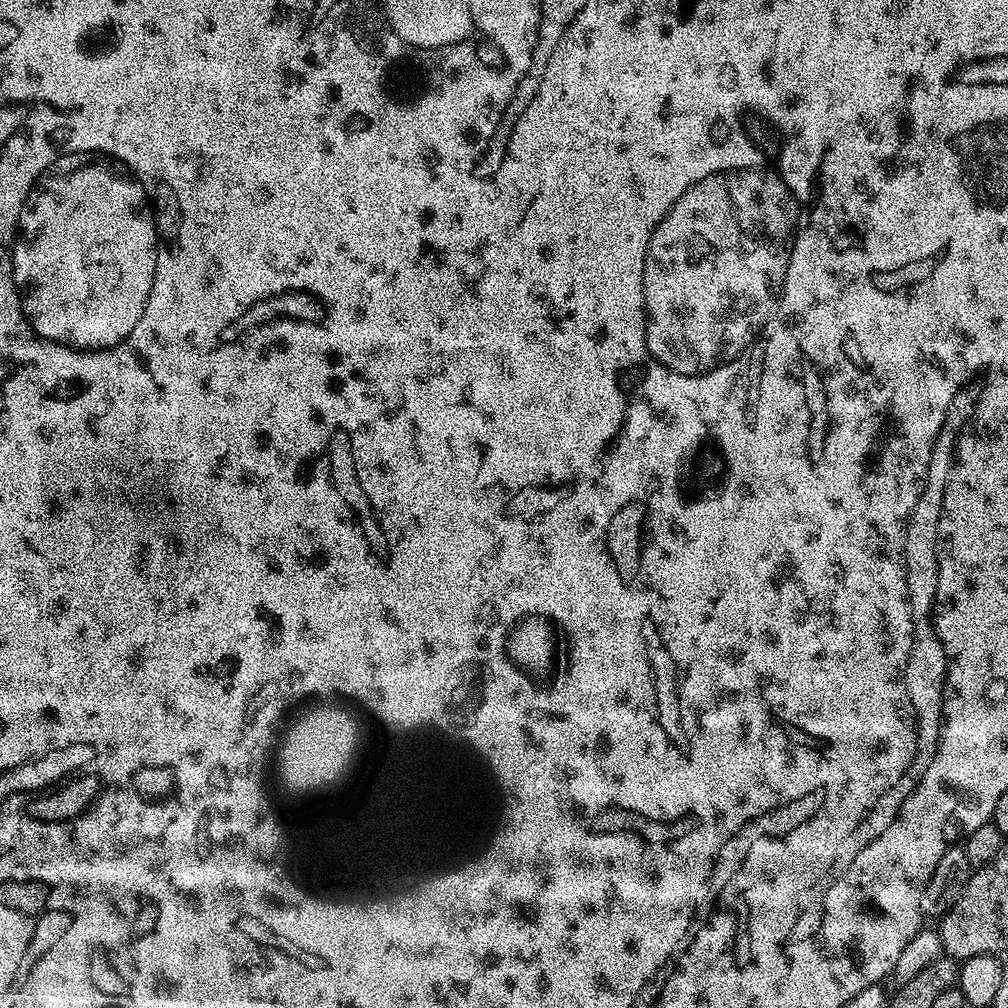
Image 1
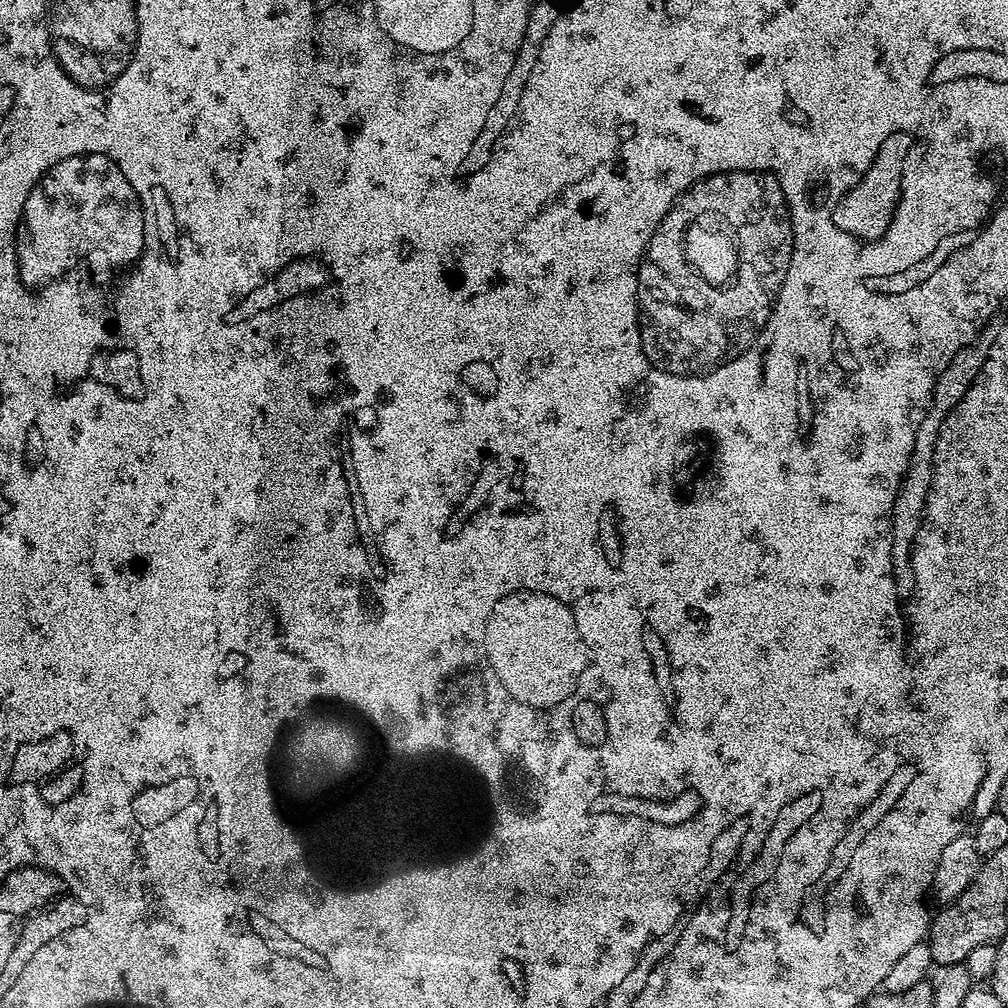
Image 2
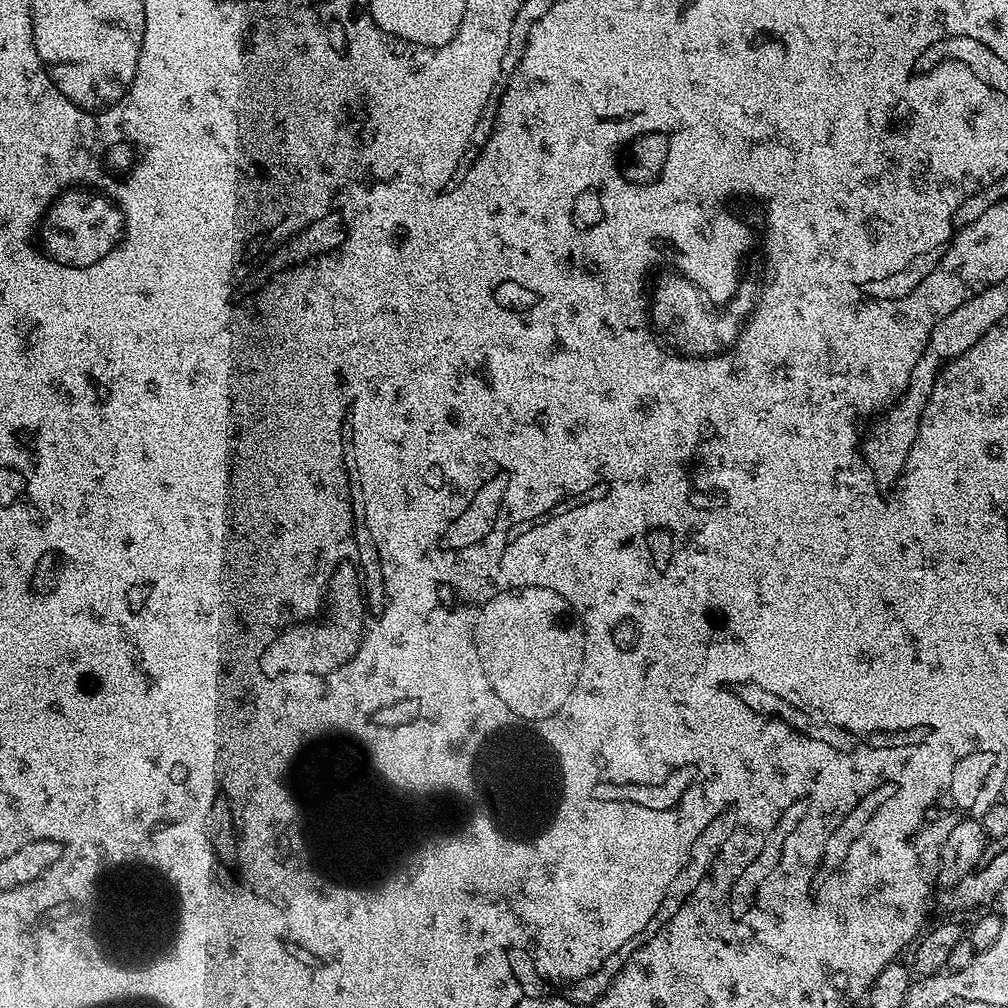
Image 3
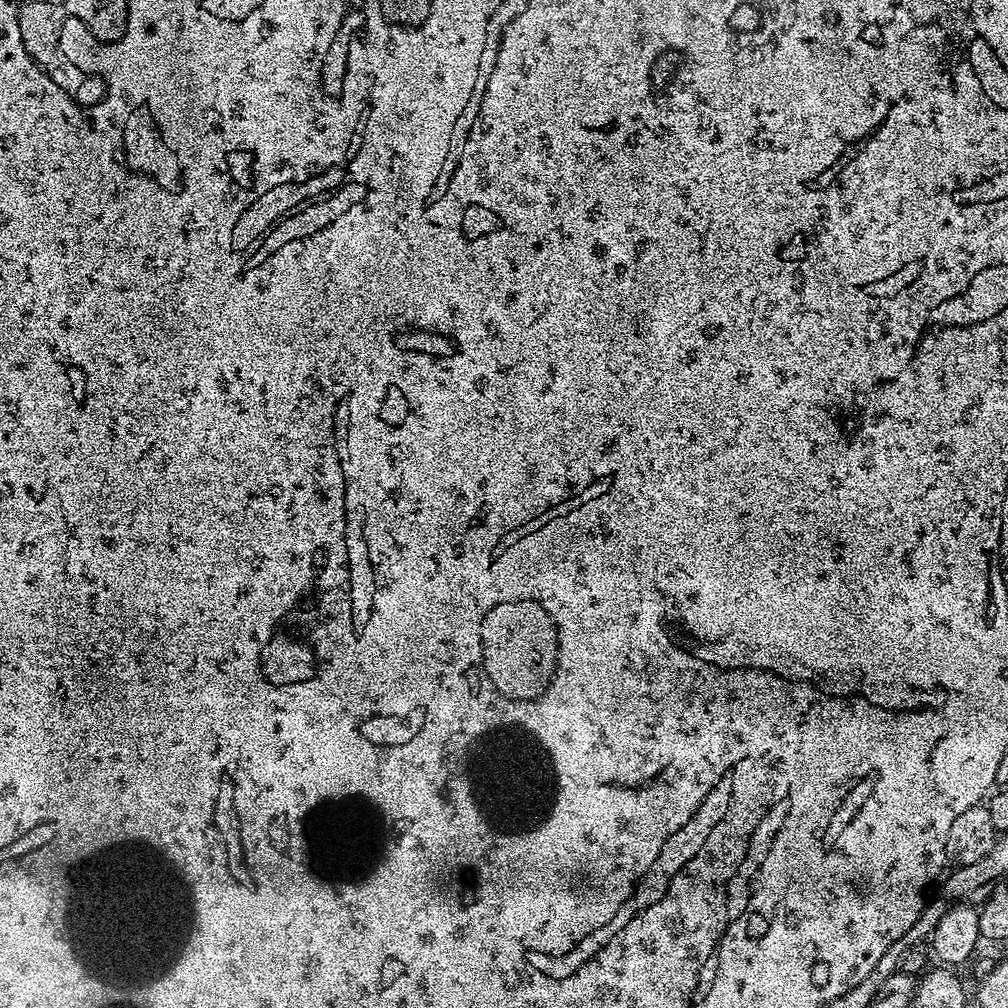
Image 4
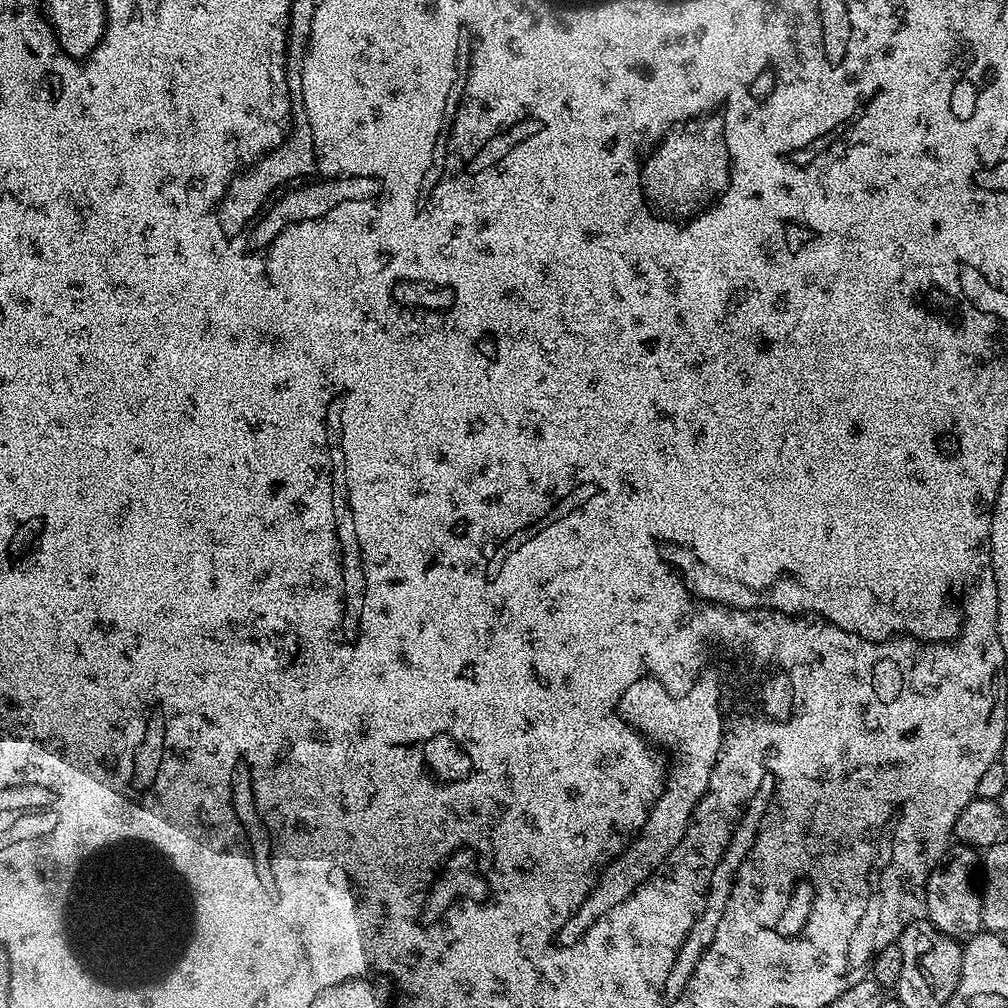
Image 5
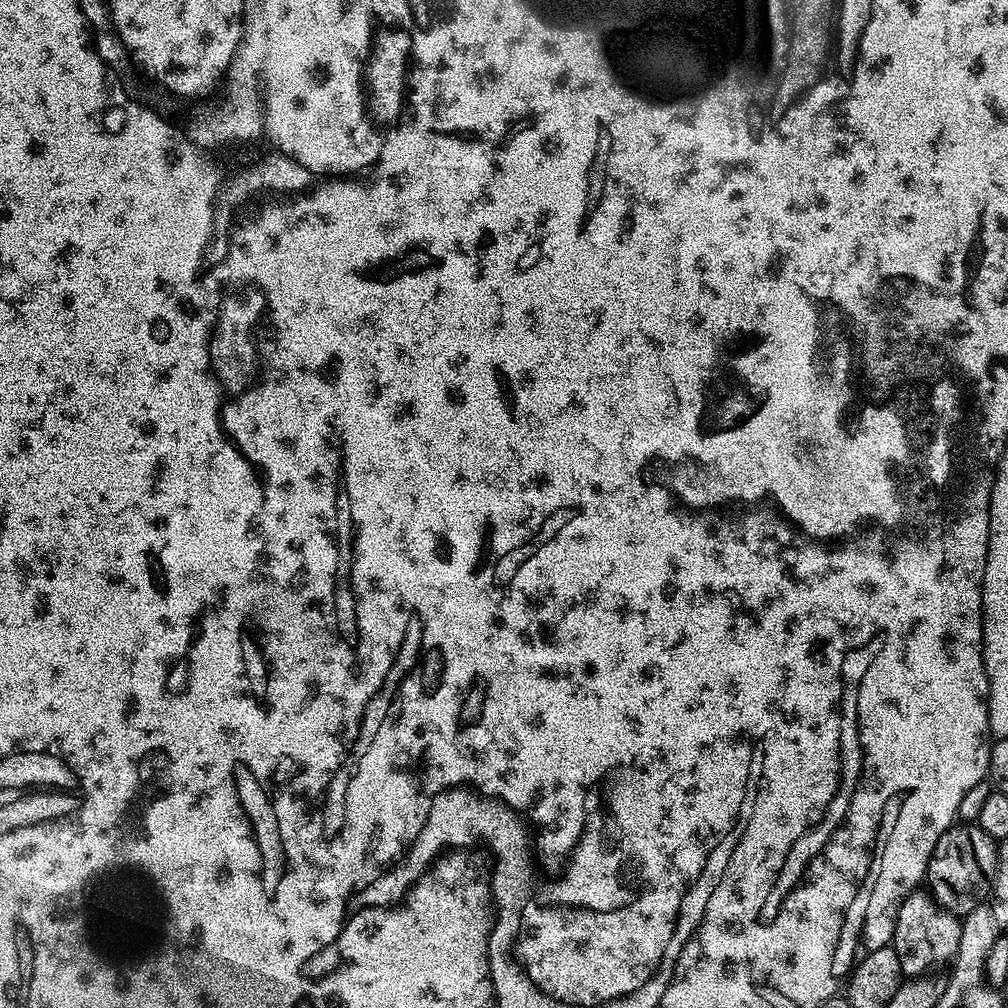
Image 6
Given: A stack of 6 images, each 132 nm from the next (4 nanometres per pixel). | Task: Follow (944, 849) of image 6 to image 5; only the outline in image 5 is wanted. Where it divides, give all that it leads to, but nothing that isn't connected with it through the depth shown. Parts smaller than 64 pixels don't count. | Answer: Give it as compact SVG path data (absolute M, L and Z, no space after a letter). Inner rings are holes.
M956 846L937 864L924 887L923 915L942 934L961 942L967 942L970 937L977 936L983 929L982 888L978 882L976 885L976 874L978 878L977 849Z

